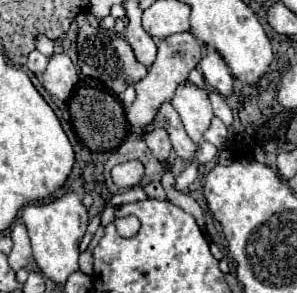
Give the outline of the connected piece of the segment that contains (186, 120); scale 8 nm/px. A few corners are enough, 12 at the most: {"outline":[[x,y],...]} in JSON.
{"outline":[[178,86],[172,106],[198,144],[214,118],[208,94]]}

